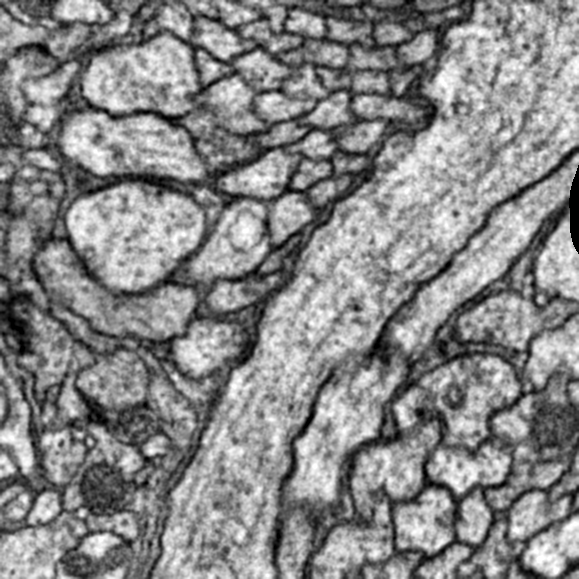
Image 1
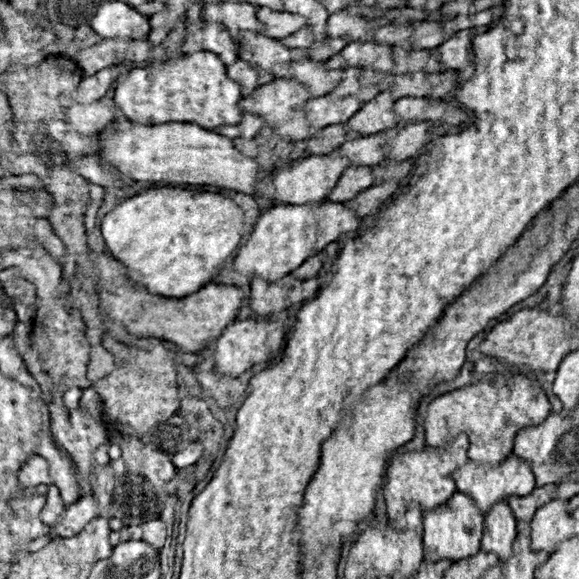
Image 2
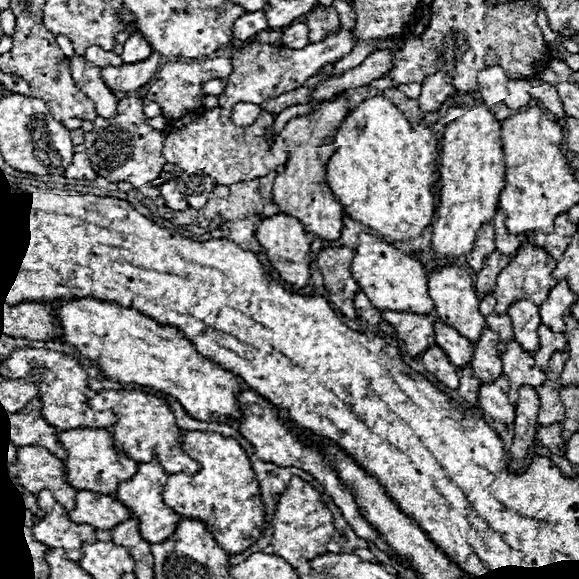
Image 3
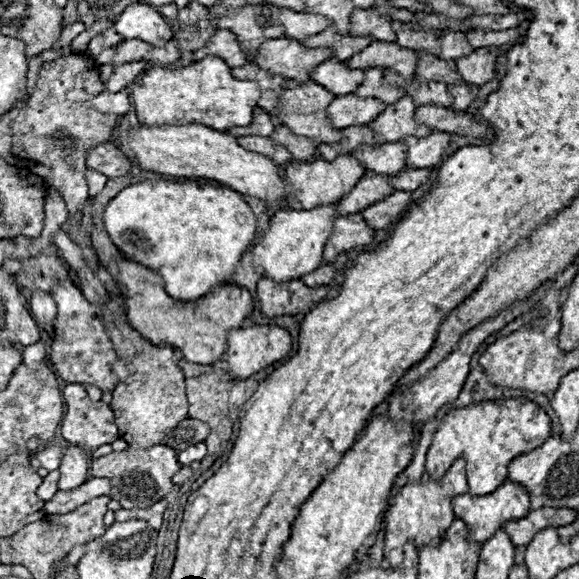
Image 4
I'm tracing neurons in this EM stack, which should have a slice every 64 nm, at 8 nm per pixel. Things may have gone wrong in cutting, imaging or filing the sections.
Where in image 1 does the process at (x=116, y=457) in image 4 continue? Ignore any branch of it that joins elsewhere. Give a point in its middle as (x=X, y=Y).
(x=104, y=485)

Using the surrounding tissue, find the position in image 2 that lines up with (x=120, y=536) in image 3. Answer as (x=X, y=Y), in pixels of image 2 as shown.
(x=525, y=515)

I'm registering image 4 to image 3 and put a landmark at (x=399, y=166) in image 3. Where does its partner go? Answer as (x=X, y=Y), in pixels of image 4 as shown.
(x=176, y=215)

